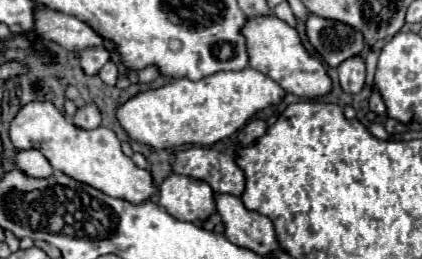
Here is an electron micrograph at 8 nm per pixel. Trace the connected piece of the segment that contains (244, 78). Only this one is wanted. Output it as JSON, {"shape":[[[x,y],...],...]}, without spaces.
{"shape":[[[247,66],[239,72],[217,72],[199,82],[189,78],[171,80],[163,88],[147,90],[127,100],[123,106],[119,106],[117,118],[133,140],[149,144],[155,150],[179,144],[211,146],[233,136],[247,122],[251,122],[257,112],[277,106],[285,94],[287,92],[269,76]]]}

